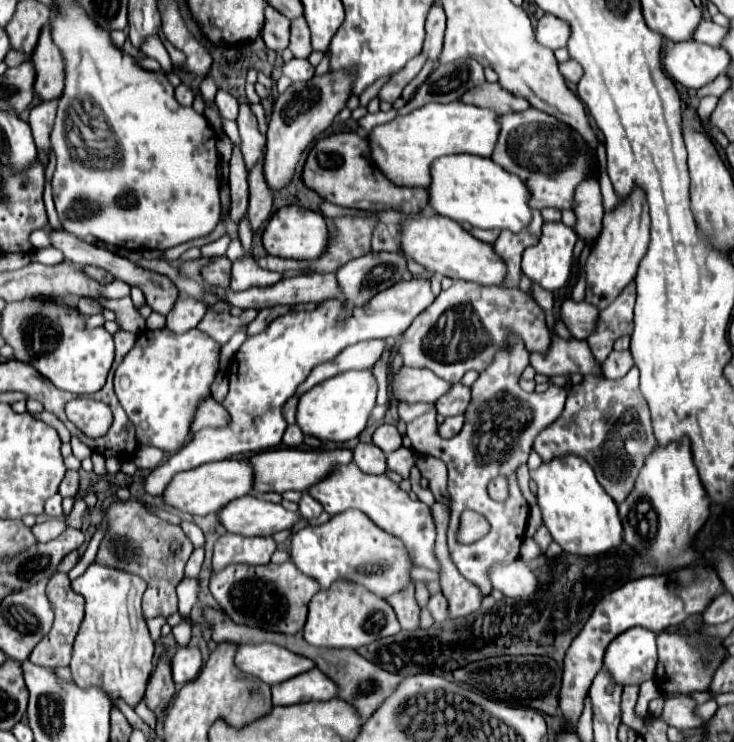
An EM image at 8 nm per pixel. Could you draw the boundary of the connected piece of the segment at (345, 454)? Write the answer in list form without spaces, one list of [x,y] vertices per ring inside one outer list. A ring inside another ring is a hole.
[[[274,448],[266,452],[258,452],[248,462],[254,466],[254,494],[264,492],[286,492],[286,490],[300,490],[306,492],[312,484],[322,480],[334,466],[348,464],[352,460],[352,450],[302,450],[302,448]]]

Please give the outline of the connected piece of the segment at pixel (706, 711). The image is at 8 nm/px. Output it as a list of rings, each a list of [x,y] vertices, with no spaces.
[[[711,698],[707,702],[698,705],[695,709],[695,714],[706,722],[714,716],[718,707],[716,700]]]

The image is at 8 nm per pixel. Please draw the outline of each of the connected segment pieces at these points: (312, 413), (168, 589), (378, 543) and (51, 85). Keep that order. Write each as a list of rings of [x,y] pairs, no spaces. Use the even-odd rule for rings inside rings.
[[[350,370],[336,374],[334,378],[320,382],[300,396],[296,408],[296,424],[308,436],[316,436],[320,440],[346,442],[356,438],[364,428],[368,414],[376,404],[376,378],[372,370]]]
[[[116,500],[106,510],[108,530],[100,542],[96,562],[106,568],[118,568],[122,572],[134,572],[146,582],[146,592],[142,598],[144,616],[170,616],[178,612],[176,586],[184,576],[186,560],[192,554],[192,544],[182,532],[180,526],[174,526],[158,516],[146,512],[144,504],[136,500]],[[172,542],[178,542],[180,548],[172,550]]]
[[[346,510],[332,516],[326,524],[306,526],[298,530],[292,536],[290,556],[296,568],[314,578],[322,590],[328,588],[334,580],[346,578],[386,598],[412,582],[410,570],[414,564],[410,562],[410,554],[402,540],[374,526],[374,522],[370,522],[370,518],[366,518],[366,514],[360,510]]]
[[[44,26],[40,40],[34,48],[34,66],[36,66],[36,84],[34,94],[38,96],[38,102],[50,102],[58,100],[64,90],[64,60],[62,52],[54,44],[50,36],[50,26]]]

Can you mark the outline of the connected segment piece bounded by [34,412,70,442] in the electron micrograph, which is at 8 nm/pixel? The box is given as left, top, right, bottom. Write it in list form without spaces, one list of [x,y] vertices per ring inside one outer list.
[[[41,412],[34,415],[34,417],[40,418],[40,420],[44,420],[46,424],[50,424],[52,428],[56,428],[56,430],[58,430],[58,434],[60,434],[60,438],[62,438],[62,442],[68,442],[68,440],[70,440],[70,434],[68,434],[66,426],[64,426],[64,424],[62,424],[54,414],[50,414],[50,412]]]

